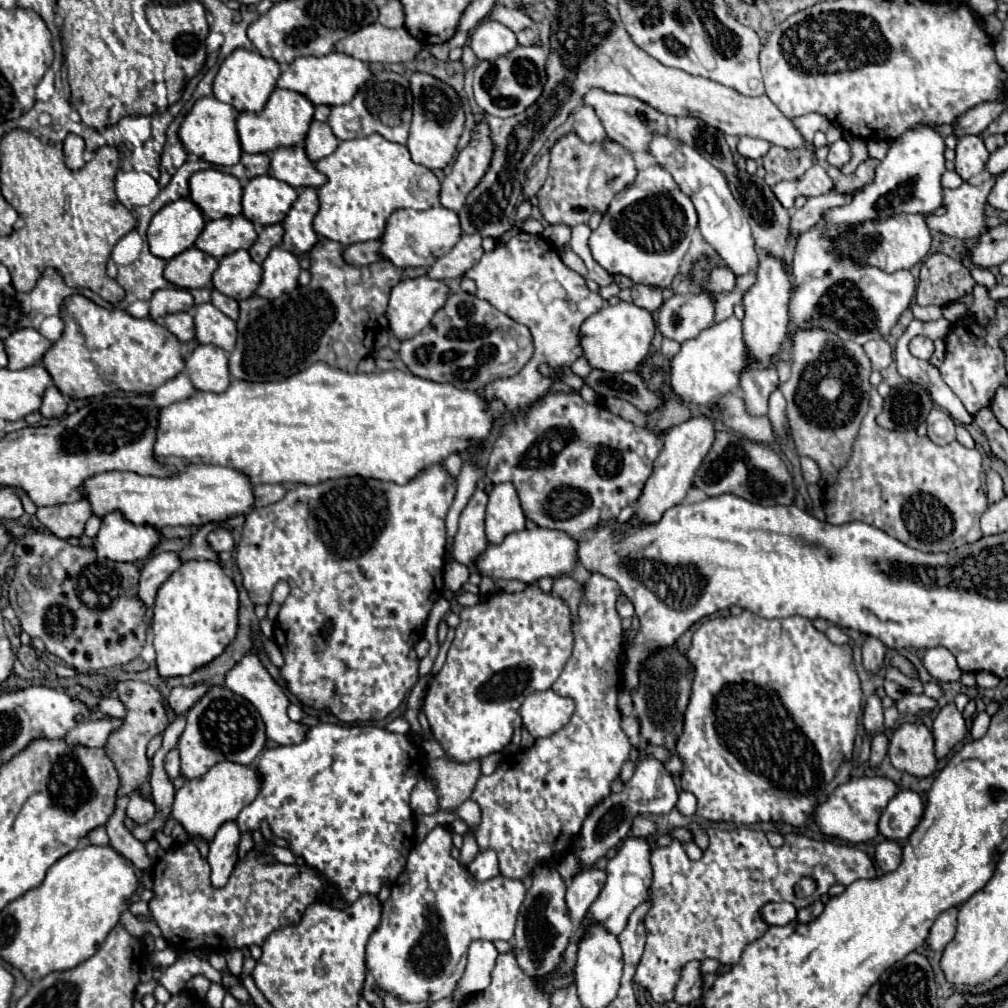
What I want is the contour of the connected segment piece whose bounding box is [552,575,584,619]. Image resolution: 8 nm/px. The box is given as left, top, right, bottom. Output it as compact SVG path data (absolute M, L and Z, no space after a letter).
M562 575L562 577L556 577L554 587L552 587L552 593L558 595L558 597L562 597L562 599L570 605L572 617L576 619L576 615L578 615L578 607L580 607L582 597L584 597L584 585L578 583L576 579L568 577L568 575Z

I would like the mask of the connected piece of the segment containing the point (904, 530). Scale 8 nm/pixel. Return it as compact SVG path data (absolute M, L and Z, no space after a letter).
M872 389L872 393L870 393L870 409L868 409L868 415L864 417L864 421L862 421L862 425L860 425L858 437L856 437L856 441L854 441L852 457L850 457L848 465L840 471L840 477L836 479L836 483L824 489L826 521L832 523L832 525L844 525L844 523L850 523L850 521L862 521L862 523L868 523L868 525L872 525L872 527L878 527L878 529L886 531L888 535L896 537L898 541L906 543L908 547L914 547L914 549L920 549L920 551L928 551L928 553L938 553L938 551L948 553L948 551L954 551L954 549L958 549L958 547L962 547L962 545L966 545L966 543L978 541L978 539L982 537L978 521L980 521L980 515L988 509L988 499L986 499L986 493L984 493L982 481L980 481L982 453L980 453L978 449L968 449L968 447L960 445L958 441L952 441L952 443L940 447L940 445L932 443L930 437L920 437L920 435L916 433L916 429L912 429L912 431L888 431L888 429L884 429L884 427L880 427L880 425L876 423L876 415L882 411L882 407L884 407L884 399L878 395L876 389Z

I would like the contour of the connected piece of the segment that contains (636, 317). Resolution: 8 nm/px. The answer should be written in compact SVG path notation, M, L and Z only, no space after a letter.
M618 301L616 305L606 305L590 319L586 319L580 329L580 339L582 339L584 357L594 369L610 373L626 373L634 371L648 355L654 333L656 333L656 323L648 309L642 309L628 301Z

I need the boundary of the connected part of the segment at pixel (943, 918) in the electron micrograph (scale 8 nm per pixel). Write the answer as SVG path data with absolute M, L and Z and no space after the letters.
M952 907L944 913L938 915L938 919L934 921L930 935L928 935L928 947L932 951L942 951L956 935L956 913L958 909Z

